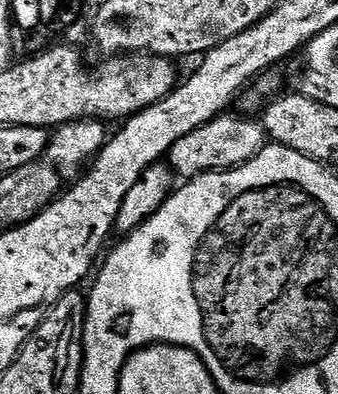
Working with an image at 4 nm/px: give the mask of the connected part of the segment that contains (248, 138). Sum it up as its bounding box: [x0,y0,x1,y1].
[168,113,268,181]

